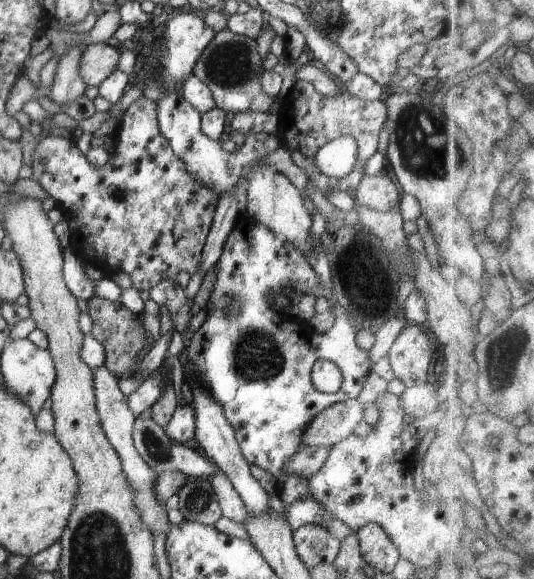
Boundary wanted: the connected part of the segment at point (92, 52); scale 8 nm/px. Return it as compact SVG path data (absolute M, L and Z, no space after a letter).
M90 43L82 53L79 73L86 86L102 84L117 69L121 52L106 43Z

